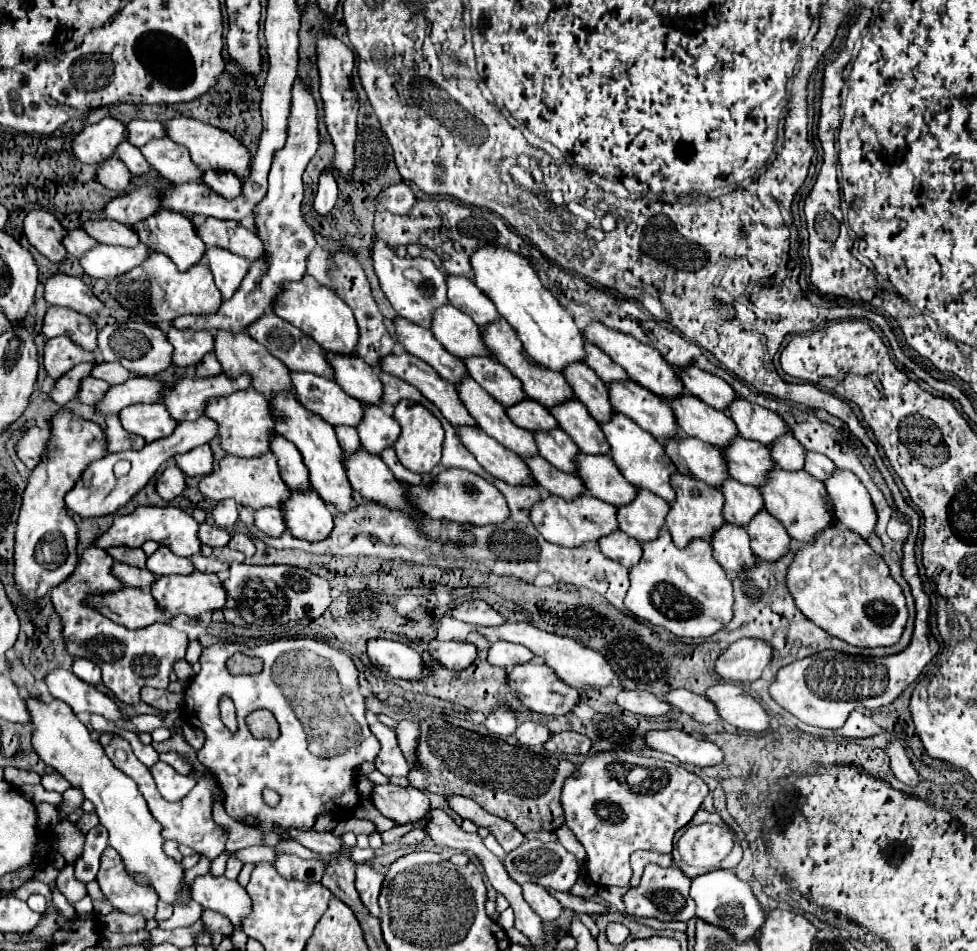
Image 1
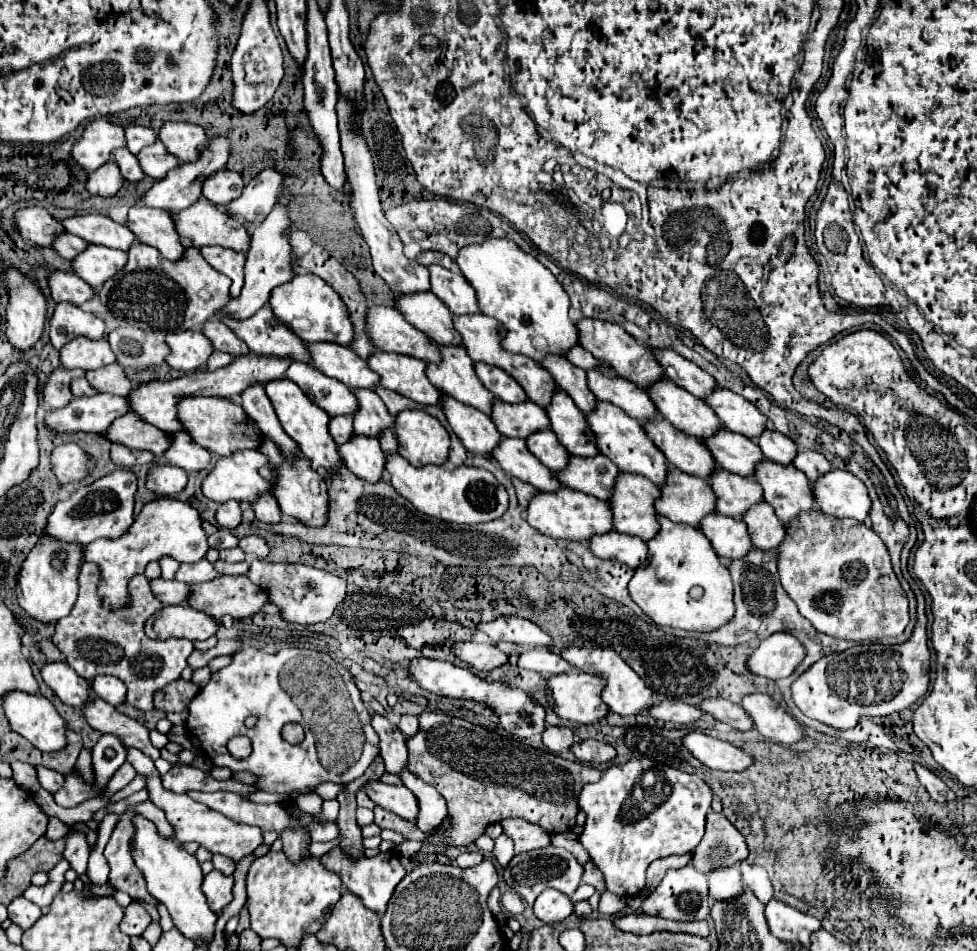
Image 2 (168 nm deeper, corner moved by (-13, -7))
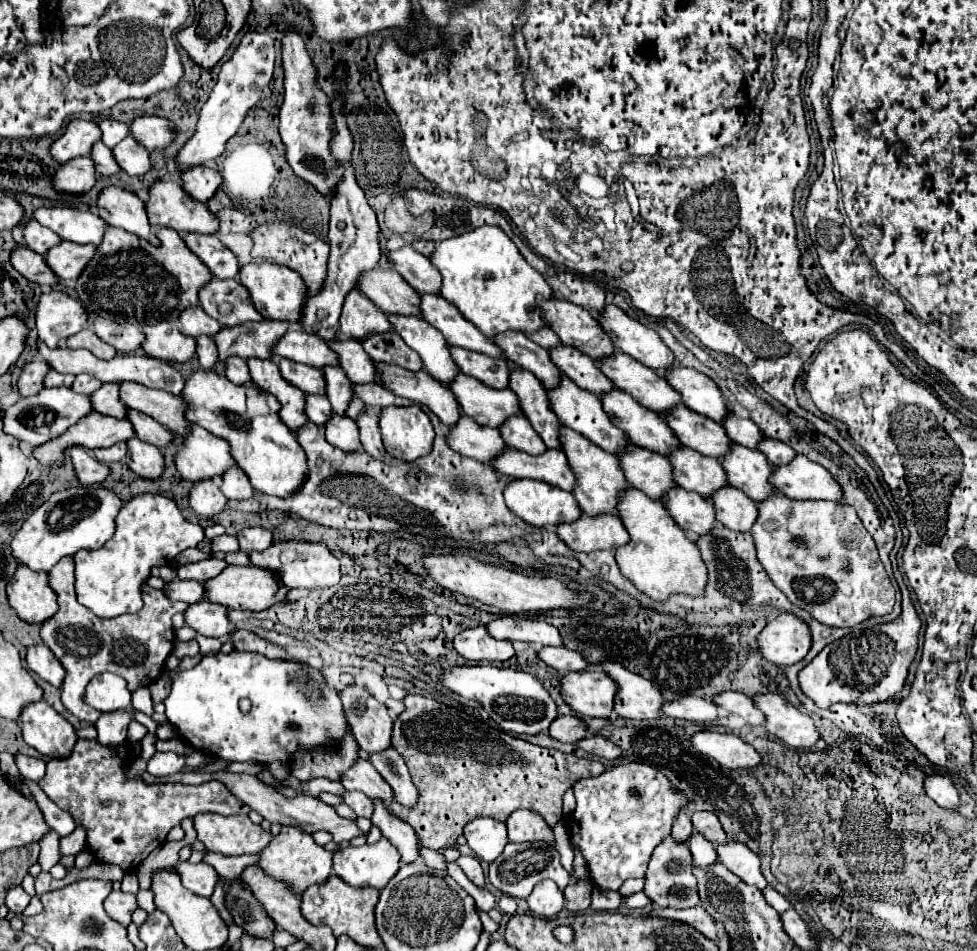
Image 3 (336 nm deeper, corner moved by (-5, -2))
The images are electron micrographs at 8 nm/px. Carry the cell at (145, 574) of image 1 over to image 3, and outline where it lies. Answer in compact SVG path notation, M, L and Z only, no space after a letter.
M175 579L171 583L165 583L163 593L171 601L197 603L197 601L203 599L203 585L199 581L181 581L181 579Z

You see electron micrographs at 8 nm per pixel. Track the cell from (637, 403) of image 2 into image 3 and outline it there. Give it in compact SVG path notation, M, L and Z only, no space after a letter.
M563 345L563 349L553 349L551 357L553 363L561 369L561 373L567 375L581 389L589 389L595 395L607 395L615 389L613 381L605 377L605 373L589 355Z

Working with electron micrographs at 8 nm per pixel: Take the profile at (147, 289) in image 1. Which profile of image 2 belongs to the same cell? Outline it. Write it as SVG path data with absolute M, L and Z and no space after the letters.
M133 244L127 250L127 264L123 266L121 274L109 278L101 290L97 292L99 300L113 312L115 318L125 320L131 326L141 330L165 332L189 328L207 322L215 316L229 302L229 278L221 272L213 270L201 258L199 248L187 246L185 258L175 262L165 260L153 246L147 244Z

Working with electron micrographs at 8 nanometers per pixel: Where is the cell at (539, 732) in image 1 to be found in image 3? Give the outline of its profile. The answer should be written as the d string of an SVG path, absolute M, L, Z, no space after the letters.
M557 717L551 727L549 727L549 735L561 743L577 743L579 739L583 739L587 735L587 723L581 717Z

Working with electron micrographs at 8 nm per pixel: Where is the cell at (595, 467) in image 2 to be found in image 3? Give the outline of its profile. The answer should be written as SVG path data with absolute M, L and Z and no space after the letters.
M507 449L497 461L491 463L501 475L515 479L537 479L559 489L571 491L577 487L577 477L561 449L547 449L543 455L529 455L517 449Z

